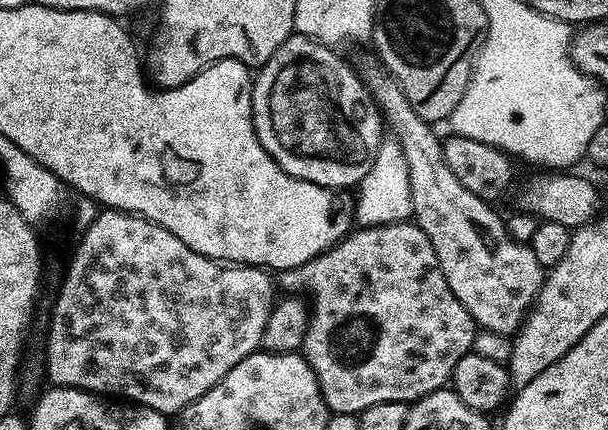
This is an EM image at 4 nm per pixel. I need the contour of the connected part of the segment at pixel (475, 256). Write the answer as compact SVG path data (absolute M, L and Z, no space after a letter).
M370 56L366 67L361 67L360 77L366 84L367 90L377 103L385 125L400 144L400 152L404 156L404 164L408 164L408 184L410 185L410 208L413 221L432 240L432 248L440 260L440 268L444 272L444 280L448 280L448 288L468 308L474 317L475 327L491 330L497 334L513 335L518 327L526 320L534 299L538 297L544 268L540 260L536 260L536 252L528 244L517 242L508 231L503 215L493 210L491 203L485 198L476 196L456 180L452 168L448 168L448 160L444 160L443 139L433 125L416 116L412 104L408 104L408 96L404 96L404 88L396 81L389 70L381 65L377 57Z

